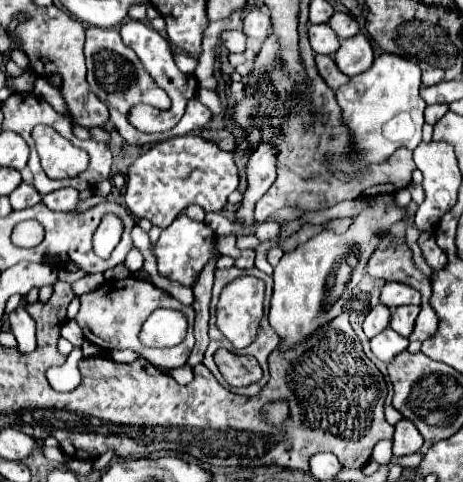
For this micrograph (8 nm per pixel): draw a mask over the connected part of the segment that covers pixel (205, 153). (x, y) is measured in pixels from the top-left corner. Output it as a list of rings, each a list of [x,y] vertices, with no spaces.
[[[184,135],[152,145],[126,169],[126,189],[130,191],[126,191],[124,203],[136,219],[146,217],[152,225],[166,229],[190,203],[200,205],[206,213],[220,211],[236,187],[238,167],[232,153],[220,151],[198,135]]]

